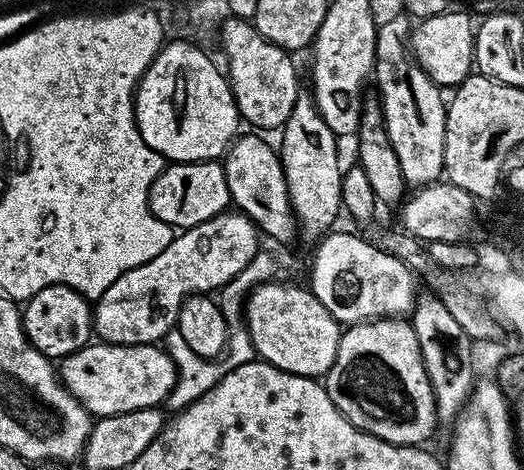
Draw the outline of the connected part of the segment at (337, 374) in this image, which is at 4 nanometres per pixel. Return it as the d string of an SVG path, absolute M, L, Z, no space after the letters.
M378 317L375 321L361 321L347 326L340 334L338 351L334 363L328 368L322 384L328 390L330 399L354 427L395 445L425 444L424 440L438 425L436 400L426 375L422 351L418 347L418 335L411 320L399 317Z

